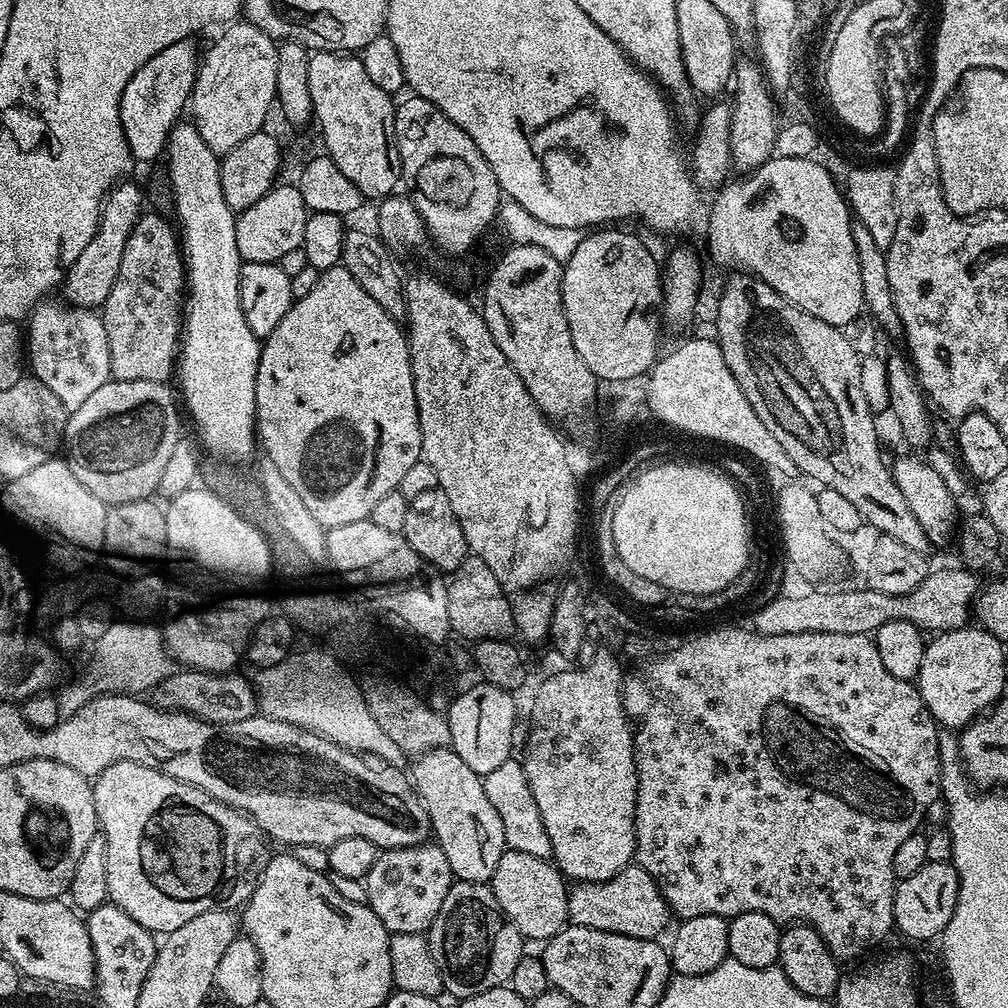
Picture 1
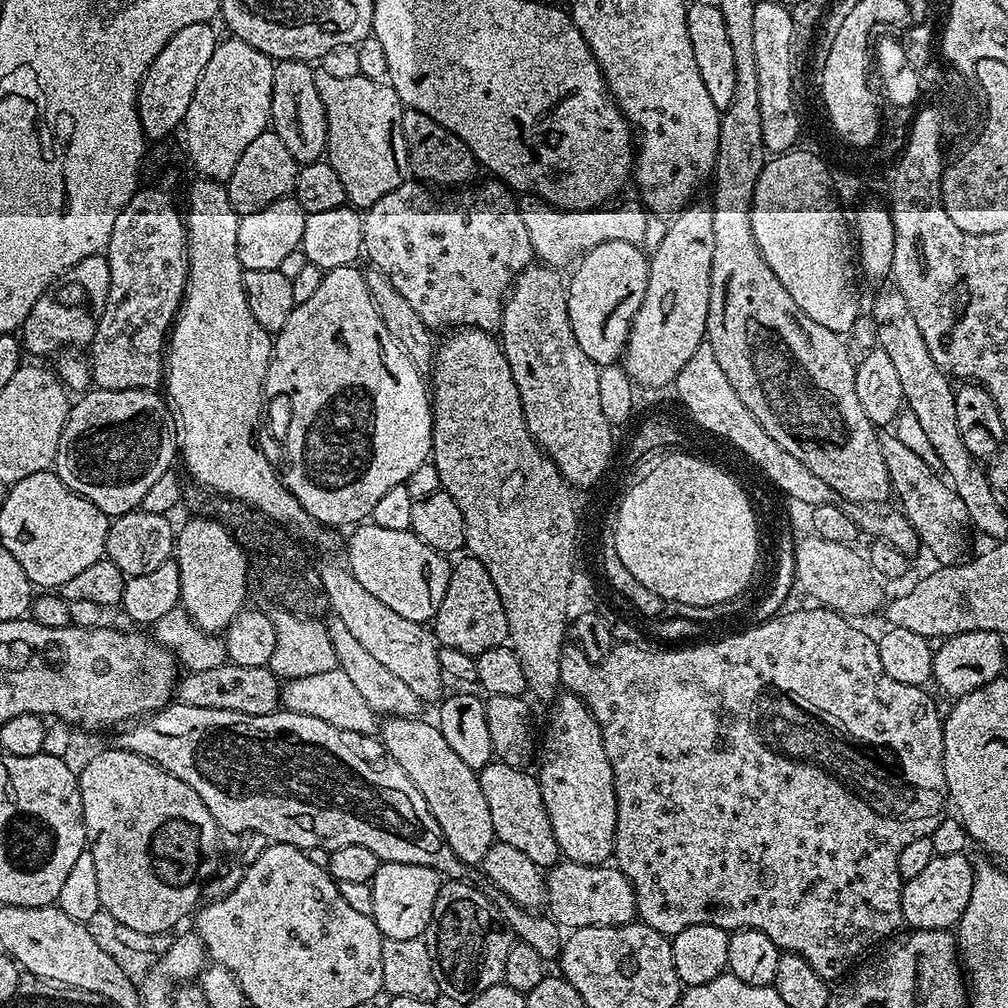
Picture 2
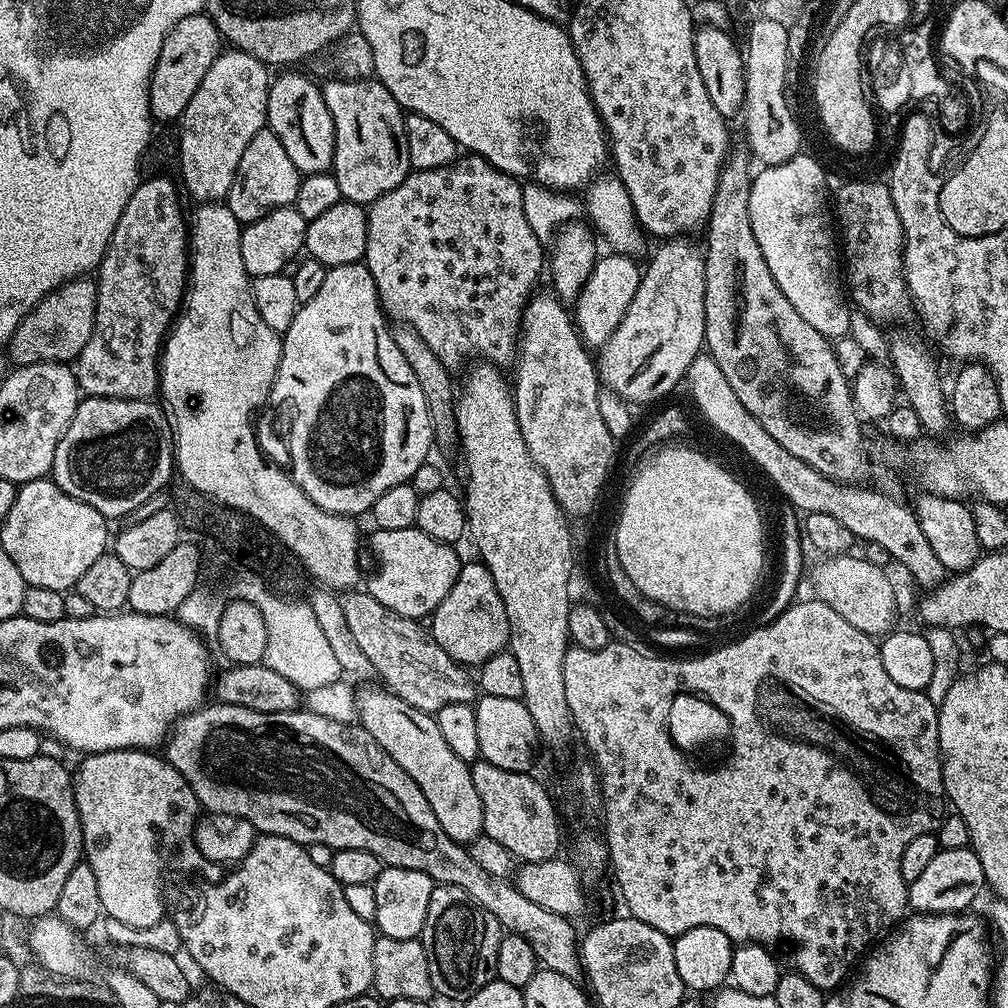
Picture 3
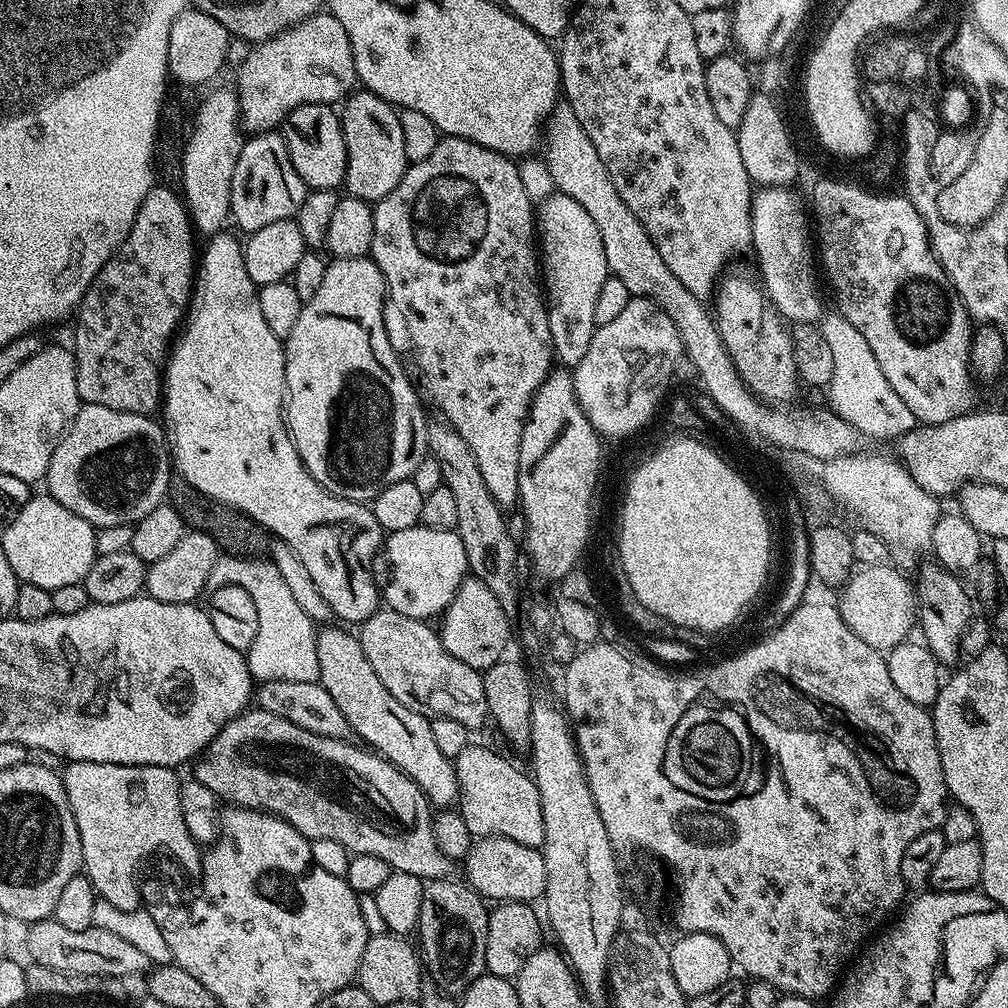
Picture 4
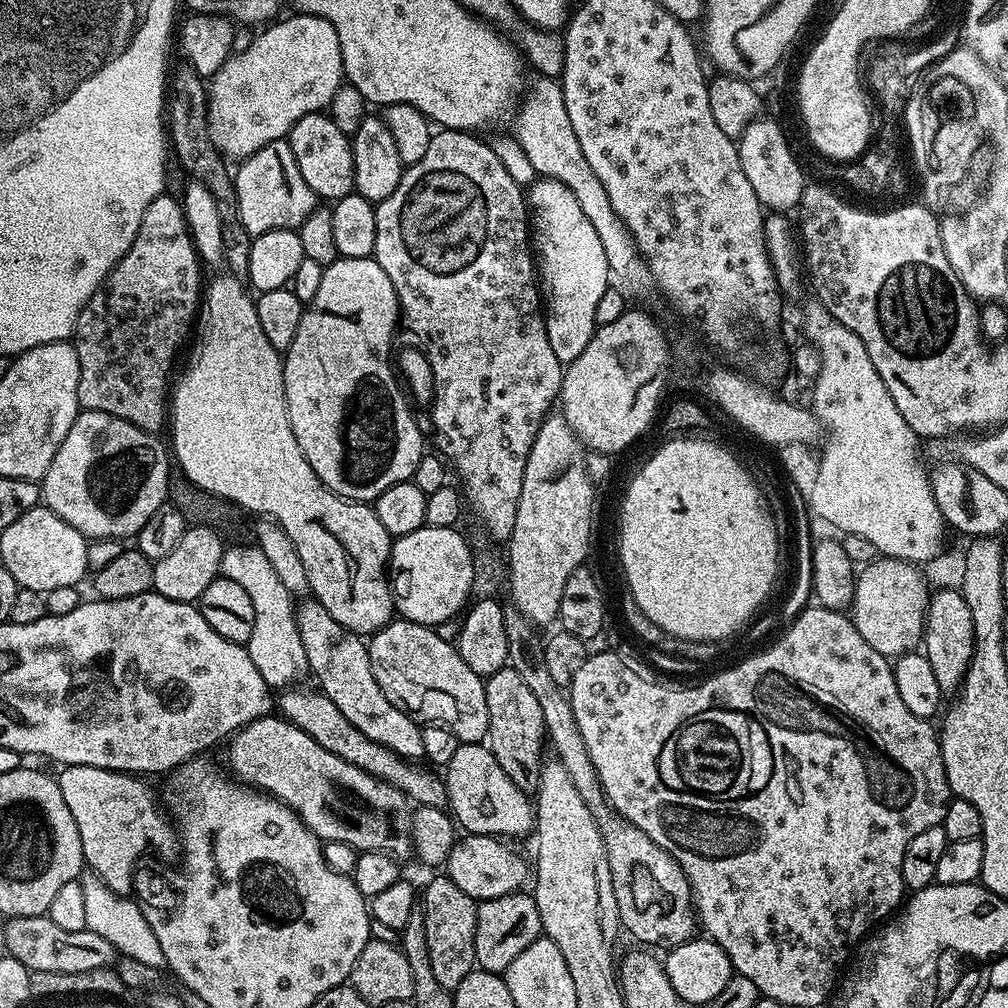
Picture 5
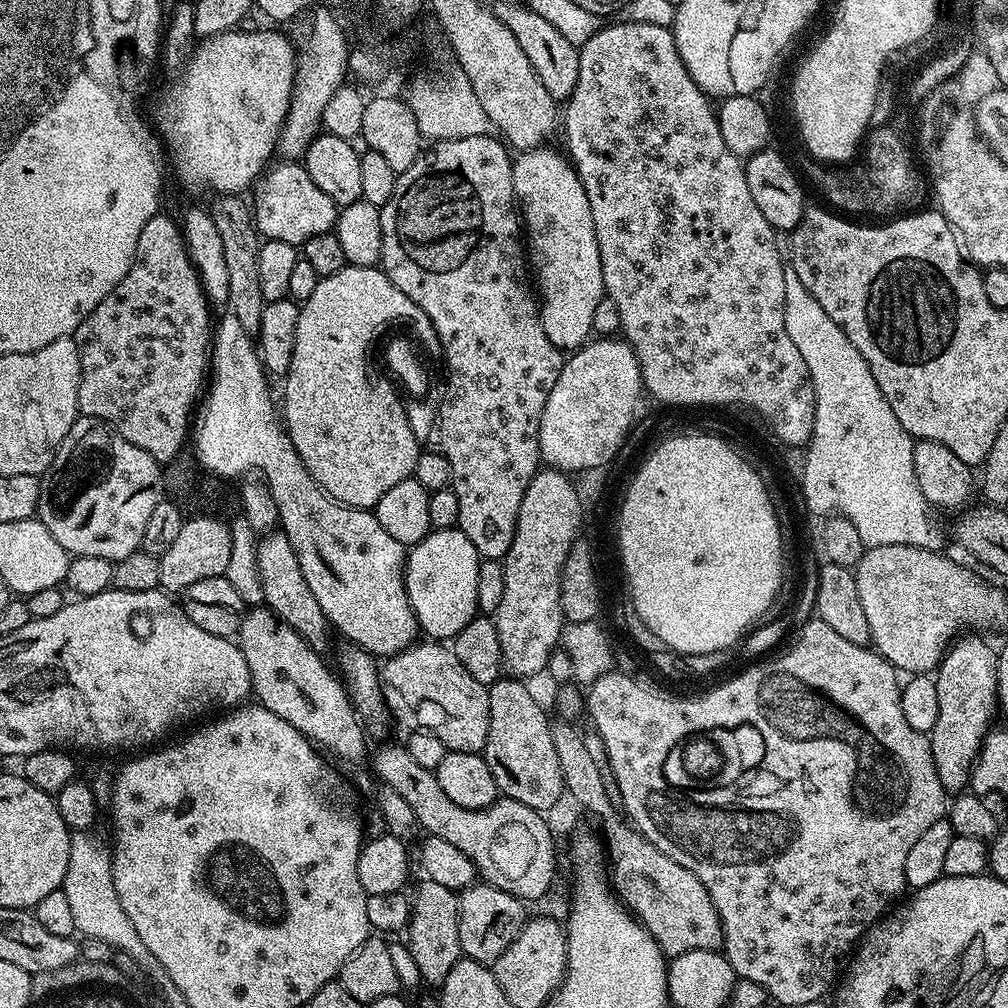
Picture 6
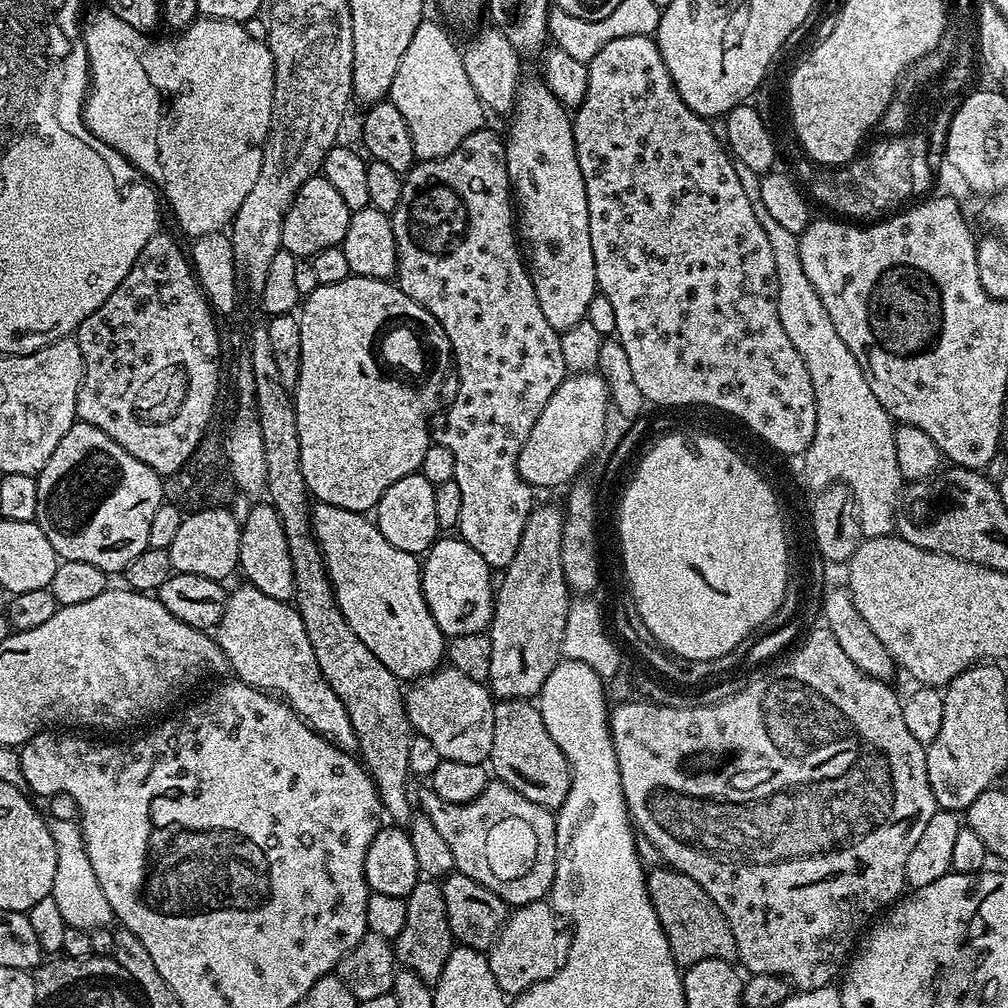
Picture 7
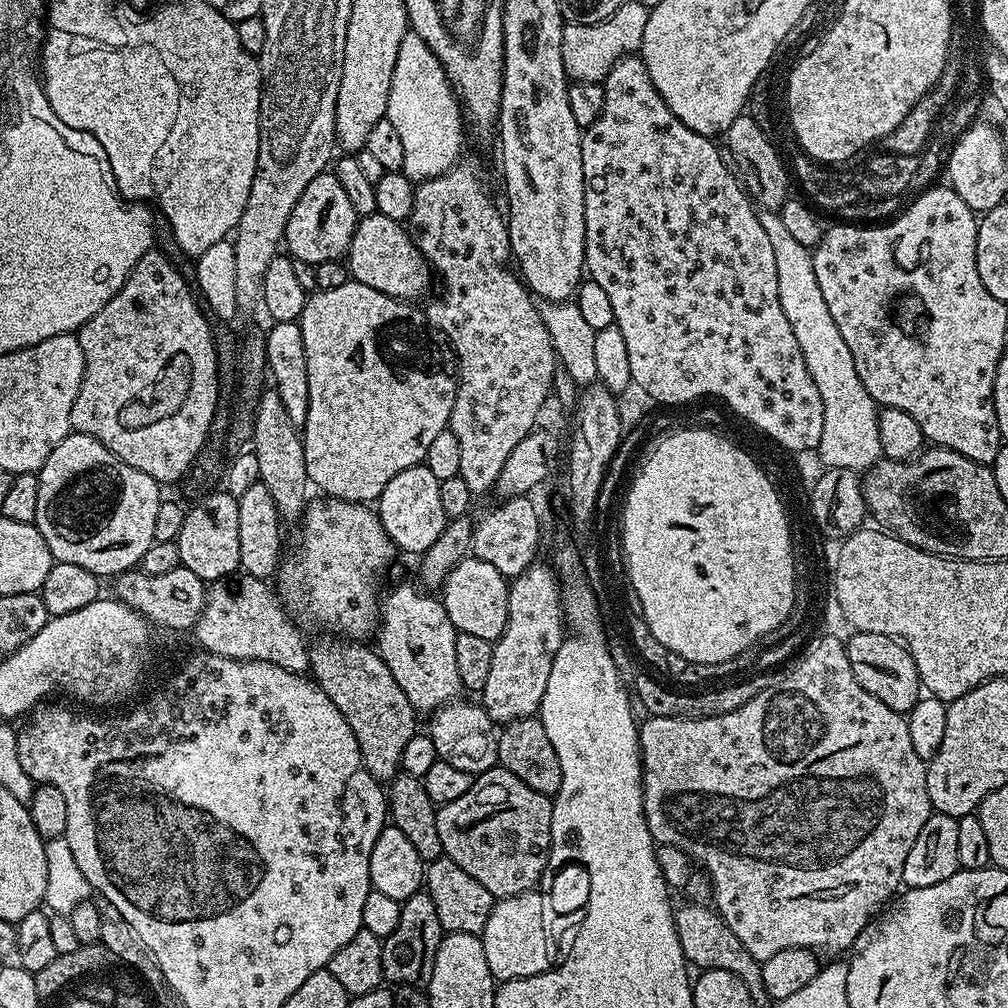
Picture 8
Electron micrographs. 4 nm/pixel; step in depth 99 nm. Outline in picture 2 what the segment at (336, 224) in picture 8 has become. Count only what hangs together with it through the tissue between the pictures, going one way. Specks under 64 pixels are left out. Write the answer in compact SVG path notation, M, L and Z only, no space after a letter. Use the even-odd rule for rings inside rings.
M271 130L258 134L250 146L238 158L238 166L234 166L234 174L226 181L228 197L232 203L232 210L237 216L254 214L254 210L266 210L270 202L285 199L296 187L296 173L298 165L296 159L286 150L282 138Z

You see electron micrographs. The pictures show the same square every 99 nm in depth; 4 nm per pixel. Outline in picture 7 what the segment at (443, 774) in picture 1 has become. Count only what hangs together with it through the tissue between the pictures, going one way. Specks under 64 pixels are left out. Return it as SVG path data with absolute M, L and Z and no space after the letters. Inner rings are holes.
M256 502L248 508L246 518L240 525L240 567L244 572L243 579L252 584L262 594L270 594L270 598L291 601L296 595L294 586L294 566L290 562L290 546L286 546L286 534L282 526L282 518L278 518L275 508L268 502Z

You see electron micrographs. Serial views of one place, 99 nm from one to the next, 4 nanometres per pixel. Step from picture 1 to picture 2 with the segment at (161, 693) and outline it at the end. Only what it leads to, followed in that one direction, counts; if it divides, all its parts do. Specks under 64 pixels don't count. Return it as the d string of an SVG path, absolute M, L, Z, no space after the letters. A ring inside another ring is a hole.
M227 662L212 670L181 675L178 680L178 700L181 704L206 710L230 710L238 714L261 716L275 712L281 707L282 680L269 667L238 666Z

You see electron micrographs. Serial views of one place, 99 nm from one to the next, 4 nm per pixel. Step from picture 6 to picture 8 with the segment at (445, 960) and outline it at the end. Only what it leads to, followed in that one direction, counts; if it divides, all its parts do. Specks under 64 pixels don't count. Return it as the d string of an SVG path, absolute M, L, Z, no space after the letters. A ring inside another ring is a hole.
M418 891L410 898L403 900L398 926L394 926L394 934L383 937L382 940L384 980L389 985L396 984L395 986L427 985L434 970L434 954L440 945L441 935L438 910L434 910L434 902L428 891Z

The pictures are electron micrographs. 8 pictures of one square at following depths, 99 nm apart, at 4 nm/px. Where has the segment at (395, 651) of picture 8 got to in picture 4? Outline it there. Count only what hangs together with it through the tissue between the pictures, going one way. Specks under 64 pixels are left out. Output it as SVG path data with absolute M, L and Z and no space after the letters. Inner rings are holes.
M228 230L215 233L209 240L212 241L205 246L204 256L202 252L198 260L198 271L194 276L195 288L190 301L190 315L171 349L170 359L166 364L166 379L162 384L162 413L164 412L165 418L168 419L166 436L170 441L170 456L174 461L175 471L183 476L186 482L190 482L190 486L194 486L202 494L206 494L223 504L228 504L240 512L245 512L250 519L257 520L273 537L284 540L292 548L294 554L302 560L307 573L310 574L311 578L314 578L318 592L322 594L323 598L326 598L333 617L337 621L345 620L345 622L340 621L345 625L359 626L365 620L369 620L382 604L381 589L378 584L376 588L375 582L372 581L372 559L375 558L379 548L381 551L386 540L386 533L380 527L378 518L374 518L371 507L367 503L359 500L344 500L340 496L335 496L334 493L325 490L306 470L306 466L302 462L286 427L285 417L282 415L282 409L286 404L284 346L281 337L276 336L274 330L270 330L270 326L266 326L266 318L262 318L258 285L250 278L250 274L246 274L246 262L244 261L244 249L241 241L236 241L228 233Z

